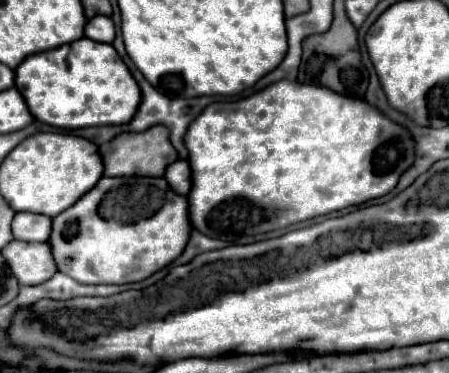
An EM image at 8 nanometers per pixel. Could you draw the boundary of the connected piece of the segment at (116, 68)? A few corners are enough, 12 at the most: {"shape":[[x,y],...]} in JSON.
{"shape":[[86,37],[26,59],[16,87],[60,129],[126,125],[142,99]]}

